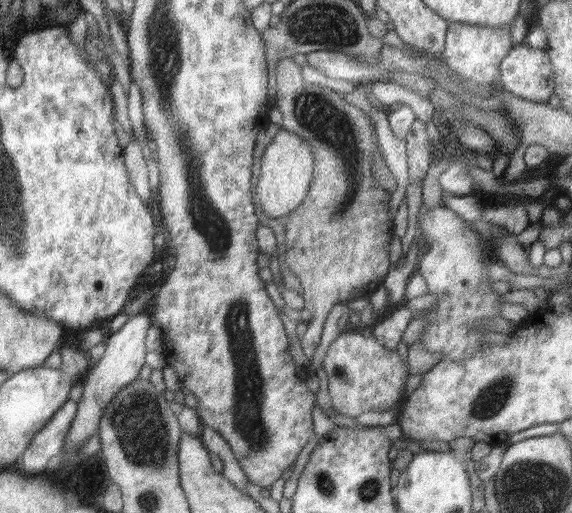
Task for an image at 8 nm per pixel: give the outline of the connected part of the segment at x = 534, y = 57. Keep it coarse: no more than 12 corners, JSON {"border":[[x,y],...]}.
{"border":[[516,44],[501,85],[546,103],[555,71],[546,50]]}

